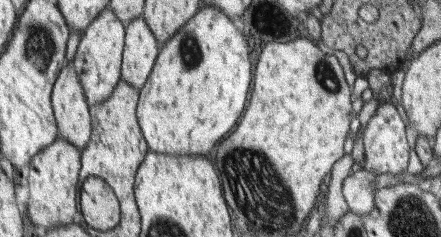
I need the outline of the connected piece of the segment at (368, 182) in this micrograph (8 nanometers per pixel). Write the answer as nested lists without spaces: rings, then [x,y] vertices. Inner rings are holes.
[[[360,169],[351,172],[342,186],[342,196],[348,203],[349,212],[357,215],[366,215],[374,208],[374,194],[376,188],[372,186],[380,174],[373,173],[368,169]]]

